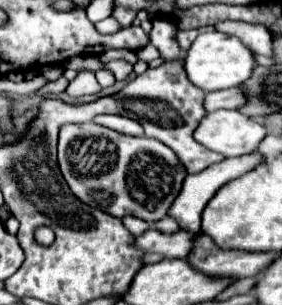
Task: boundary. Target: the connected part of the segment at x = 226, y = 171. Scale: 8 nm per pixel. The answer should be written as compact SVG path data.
M251 151L251 153L245 153L245 155L239 155L239 157L229 157L229 159L223 159L211 167L207 167L203 173L197 173L197 175L187 175L185 177L185 183L183 183L183 189L179 193L179 197L175 197L175 205L171 205L169 209L169 217L173 217L181 229L189 231L189 233L199 233L201 231L201 213L205 209L205 205L209 203L209 199L221 189L223 183L229 183L249 171L253 171L257 165L263 163L263 155L259 151Z

